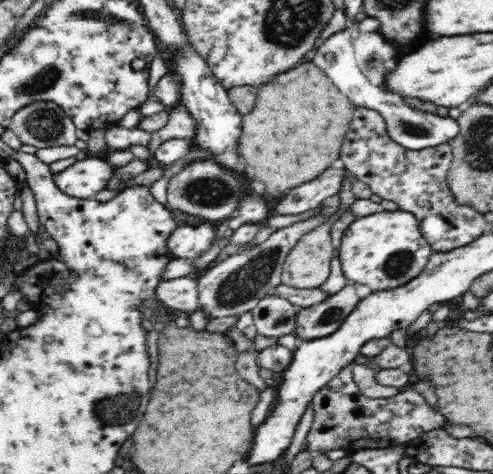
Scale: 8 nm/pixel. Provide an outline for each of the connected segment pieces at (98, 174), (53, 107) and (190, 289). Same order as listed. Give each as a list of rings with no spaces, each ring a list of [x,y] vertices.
[[[87,156],[68,168],[53,173],[53,181],[56,188],[66,196],[89,199],[103,190],[112,173],[114,171],[111,163],[105,159]]]
[[[34,102],[14,114],[8,127],[16,133],[21,144],[34,148],[74,146],[76,127],[65,113],[53,102]]]
[[[195,276],[168,279],[156,288],[157,299],[169,311],[193,313],[200,309],[198,294],[198,279]]]

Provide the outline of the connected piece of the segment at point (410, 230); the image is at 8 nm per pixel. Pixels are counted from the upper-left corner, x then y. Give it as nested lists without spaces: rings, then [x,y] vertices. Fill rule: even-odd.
[[[382,211],[354,219],[341,238],[337,259],[342,274],[352,282],[369,286],[372,291],[392,290],[408,284],[426,266],[432,247],[422,236],[420,225],[409,212]]]

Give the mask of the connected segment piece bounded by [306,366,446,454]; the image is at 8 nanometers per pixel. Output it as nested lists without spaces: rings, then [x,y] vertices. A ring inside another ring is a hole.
[[[350,366],[342,368],[328,384],[318,389],[312,399],[315,417],[311,428],[306,431],[306,444],[311,453],[345,450],[352,454],[363,449],[396,447],[446,424],[442,413],[434,411],[412,387],[407,387],[390,398],[372,400],[362,396],[353,381]]]

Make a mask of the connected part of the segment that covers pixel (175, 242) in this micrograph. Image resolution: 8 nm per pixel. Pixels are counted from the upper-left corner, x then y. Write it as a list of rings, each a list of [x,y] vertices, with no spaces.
[[[210,224],[179,227],[168,240],[168,249],[174,257],[202,258],[217,241],[217,229]]]

